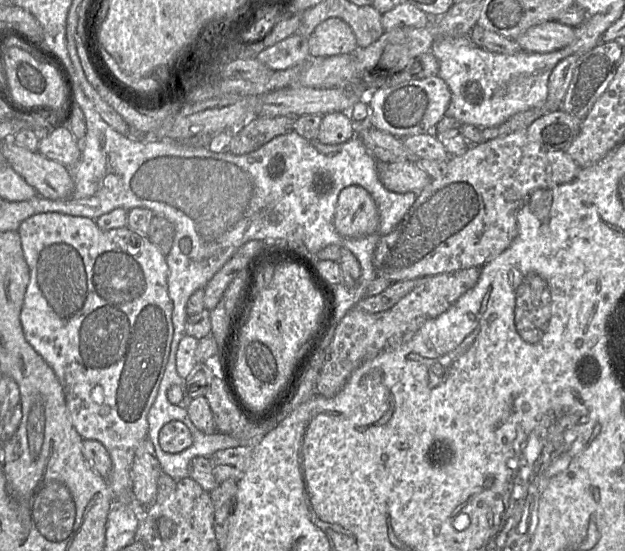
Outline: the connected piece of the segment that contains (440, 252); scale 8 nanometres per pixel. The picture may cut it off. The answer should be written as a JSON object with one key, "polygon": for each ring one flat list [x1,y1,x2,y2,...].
{"polygon":[[526,131,515,132,471,146,464,154,451,157,448,163,447,173,440,178,433,179,427,187,419,192,417,199,406,213,403,220,389,234,380,238,373,254,373,265,376,275,382,276,391,282,399,282,442,273,455,272,470,267,483,267,487,262,493,260,505,251,511,244,517,233,518,211,534,190,571,182,578,176,582,169,583,167,575,162,568,153,563,150,545,148,541,144,529,139]]}

